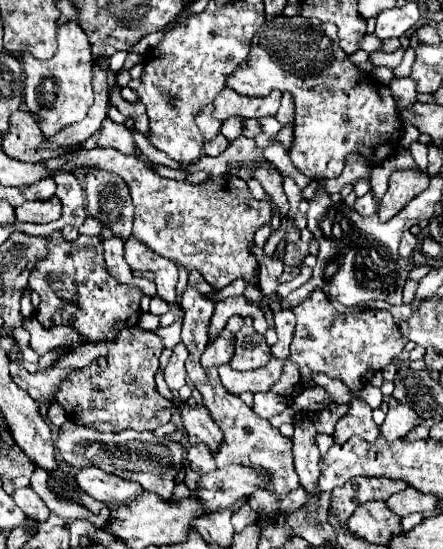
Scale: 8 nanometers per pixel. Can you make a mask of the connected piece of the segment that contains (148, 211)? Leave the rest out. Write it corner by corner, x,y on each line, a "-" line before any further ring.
114,148
80,150
46,162
48,170
58,172
72,172
82,166
98,166
126,180
136,206
134,236
156,254
178,262
188,272
200,272
214,290
222,290
238,278
250,284
256,276
258,264
250,254
250,246
254,244
254,232
264,222
270,222
272,206
264,200
256,200
244,180
226,174
208,178
196,186
190,182
176,182
146,168
136,154
124,156

